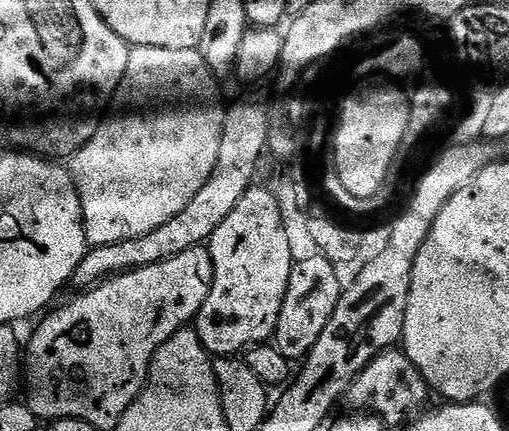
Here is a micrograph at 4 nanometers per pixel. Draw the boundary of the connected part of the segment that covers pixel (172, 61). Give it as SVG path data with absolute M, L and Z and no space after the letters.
M155 46L130 47L127 74L119 92L122 97L129 96L130 102L133 103L133 112L127 113L126 116L113 116L110 120L108 117L98 128L97 133L93 135L91 142L84 144L71 158L73 181L77 187L79 202L83 206L85 238L92 247L102 248L108 244L126 244L128 240L143 238L151 234L153 230L159 230L161 226L171 222L171 218L175 218L175 214L179 214L179 210L183 210L183 206L187 206L187 202L191 202L191 198L195 198L195 194L199 194L199 190L203 190L203 182L207 182L207 178L211 178L211 174L215 170L215 162L219 158L219 138L223 134L223 118L225 117L225 108L213 101L213 88L209 85L209 80L211 81L209 68L196 48L167 50Z

